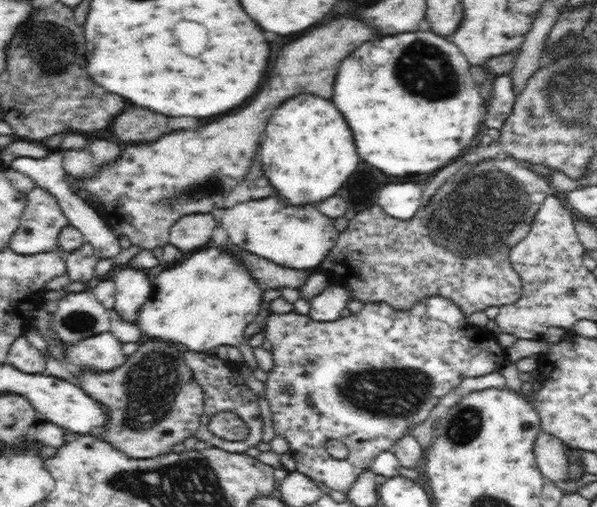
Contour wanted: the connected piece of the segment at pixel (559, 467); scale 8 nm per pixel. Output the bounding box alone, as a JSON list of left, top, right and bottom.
[533,431,569,485]

